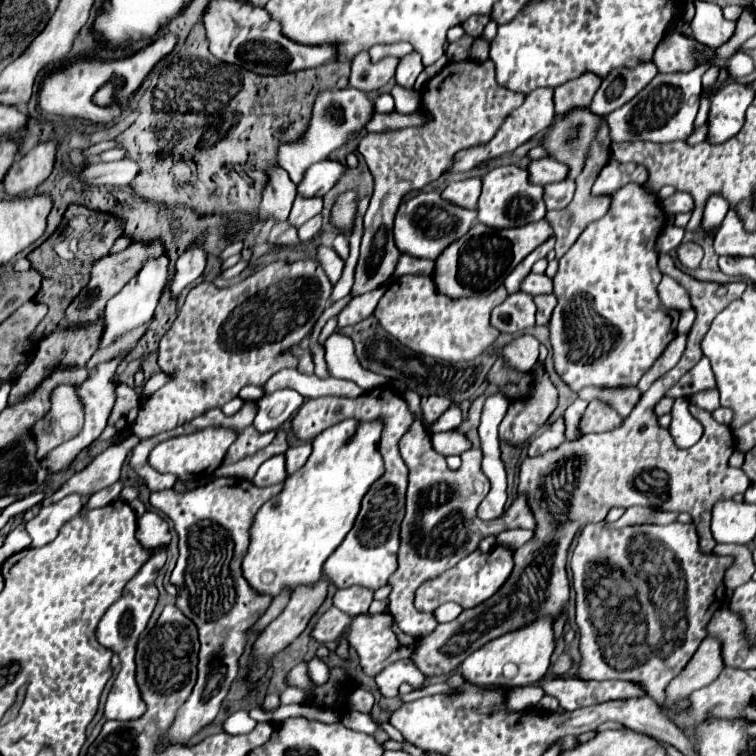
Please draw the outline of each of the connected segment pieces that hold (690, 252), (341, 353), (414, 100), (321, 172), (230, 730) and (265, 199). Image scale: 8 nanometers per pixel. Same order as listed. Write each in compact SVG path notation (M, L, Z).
M694 242L678 246L678 258L686 268L698 268L702 260L702 248Z
M340 332L330 334L328 340L324 342L324 348L326 348L326 364L330 370L330 376L352 380L360 388L366 388L366 392L388 384L388 380L384 376L364 370L358 364L358 358L354 356L354 344L344 334L340 334Z
M394 86L394 90L390 94L394 96L396 112L400 112L400 114L412 114L420 106L420 94L416 90L406 90L402 86Z
M322 160L318 164L312 164L306 170L306 176L302 184L298 186L298 194L312 198L312 196L324 196L344 174L346 166L342 166L336 160Z
M238 710L234 714L230 714L224 722L222 722L222 732L226 734L248 734L254 729L256 722L250 718L246 710Z
M278 166L266 168L266 188L262 192L262 204L260 204L260 218L268 220L288 220L292 202L296 198L296 184L286 176L286 172Z

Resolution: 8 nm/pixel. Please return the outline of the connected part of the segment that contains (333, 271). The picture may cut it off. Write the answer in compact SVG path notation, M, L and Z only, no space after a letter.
M320 246L320 248L316 250L316 256L318 256L318 260L320 260L320 264L322 264L324 272L328 274L330 282L332 282L332 284L336 284L336 282L340 280L340 276L342 276L344 260L342 260L342 258L338 258L338 256L336 256L336 252L334 252L332 248L326 248L326 246Z

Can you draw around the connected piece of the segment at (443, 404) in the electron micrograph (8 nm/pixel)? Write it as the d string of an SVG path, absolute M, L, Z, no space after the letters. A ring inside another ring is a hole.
M424 396L422 398L422 414L424 414L426 424L434 422L450 406L452 406L452 400L446 396Z

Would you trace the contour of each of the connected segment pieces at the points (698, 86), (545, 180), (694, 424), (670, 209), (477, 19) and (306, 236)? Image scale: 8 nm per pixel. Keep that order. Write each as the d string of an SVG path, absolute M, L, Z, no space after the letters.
M694 68L690 72L656 74L656 78L628 104L610 114L610 138L612 142L626 140L650 140L650 142L676 142L686 140L694 132L694 118L702 94L702 74L706 68Z
M550 156L542 160L532 160L528 166L528 172L530 172L530 180L534 180L534 184L540 184L540 186L568 178L568 166Z
M678 398L674 402L674 408L670 414L672 414L672 422L670 422L668 430L674 436L674 442L682 448L694 446L702 436L702 426L688 412L688 398Z
M676 192L674 196L662 200L662 210L666 214L678 214L678 212L692 212L694 210L694 200L686 192Z
M472 16L472 18L468 18L468 20L462 24L462 28L466 30L466 34L478 38L478 36L482 34L482 30L484 30L484 26L486 26L488 22L490 22L488 16Z
M314 216L312 220L304 222L300 228L298 228L298 234L300 234L300 240L302 242L308 242L312 240L318 232L320 232L320 226L322 226L322 216Z

